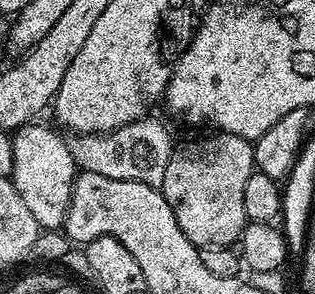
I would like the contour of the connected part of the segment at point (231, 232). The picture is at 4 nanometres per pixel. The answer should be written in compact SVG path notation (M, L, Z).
M210 132L210 137L201 137L198 141L189 141L178 148L172 159L167 163L167 171L163 174L163 183L159 187L167 199L183 235L191 239L198 247L223 247L232 245L239 240L247 224L243 211L243 187L247 187L247 179L255 172L253 163L253 141L247 137Z

